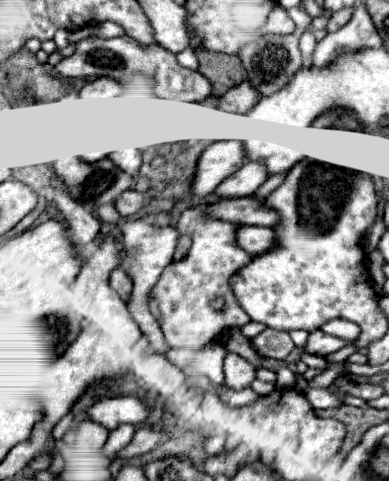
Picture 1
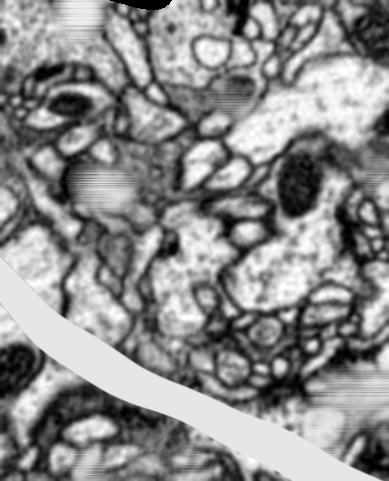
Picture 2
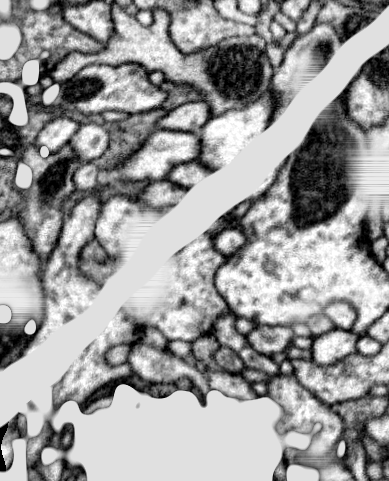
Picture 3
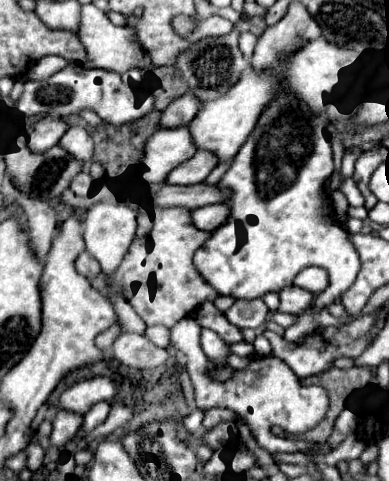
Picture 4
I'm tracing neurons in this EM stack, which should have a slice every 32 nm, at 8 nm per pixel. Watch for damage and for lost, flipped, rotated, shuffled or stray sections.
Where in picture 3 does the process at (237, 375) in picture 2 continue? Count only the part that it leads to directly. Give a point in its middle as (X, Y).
(227, 360)

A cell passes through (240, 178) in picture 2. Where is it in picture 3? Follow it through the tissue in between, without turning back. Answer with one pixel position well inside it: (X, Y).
(192, 176)

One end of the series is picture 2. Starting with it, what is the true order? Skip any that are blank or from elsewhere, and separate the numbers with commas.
2, 1, 4, 3

